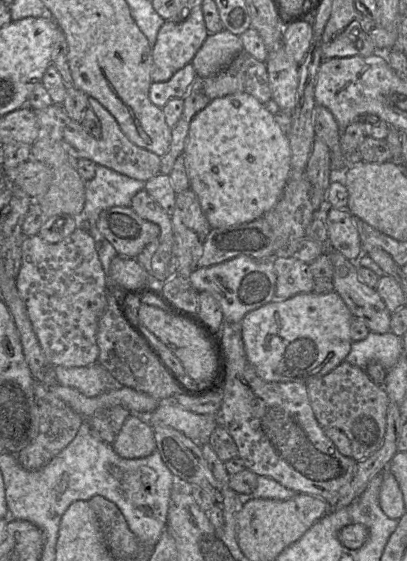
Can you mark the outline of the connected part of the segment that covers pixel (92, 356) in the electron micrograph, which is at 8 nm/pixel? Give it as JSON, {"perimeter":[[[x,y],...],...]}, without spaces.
{"perimeter":[[[80,225],[71,235],[58,243],[48,243],[38,234],[23,239],[22,263],[16,278],[16,286],[44,356],[54,367],[84,367],[97,362],[97,327],[106,307],[107,285],[108,279],[99,259],[95,241],[84,225]]]}

